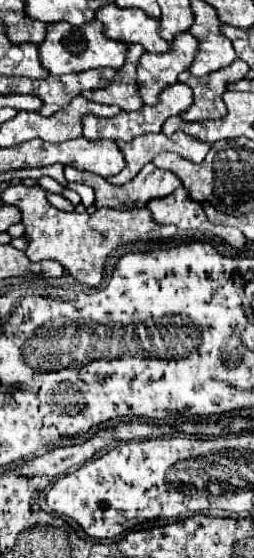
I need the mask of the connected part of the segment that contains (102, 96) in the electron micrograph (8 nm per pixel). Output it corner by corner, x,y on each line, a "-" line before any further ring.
138,44
130,46
126,54
126,62
122,70
118,70
114,82
104,90
84,90
82,96
94,102
102,102
102,104
116,104
122,110
140,110
144,106
144,100
138,94
136,66
142,54
144,54
142,46

